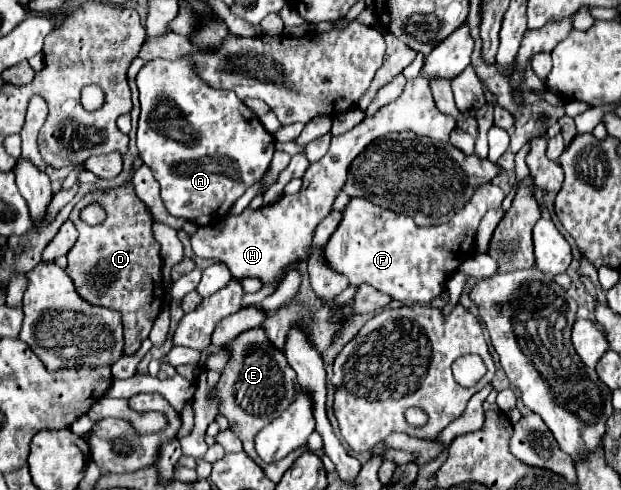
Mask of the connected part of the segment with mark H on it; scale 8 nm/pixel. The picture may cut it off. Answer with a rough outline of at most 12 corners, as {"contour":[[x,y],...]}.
{"contour":[[427,80],[331,138],[299,194],[191,236],[233,278],[277,284],[307,260],[367,144],[411,130],[447,144],[455,120]]}

